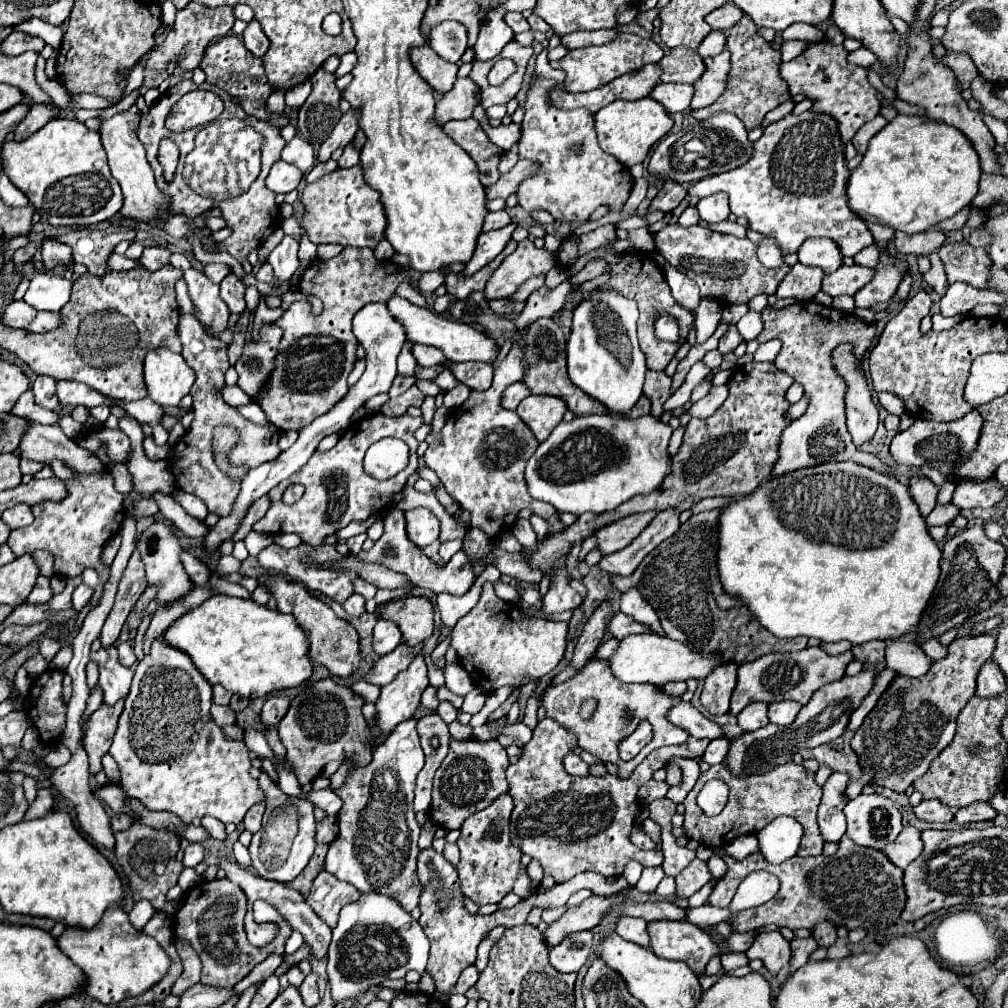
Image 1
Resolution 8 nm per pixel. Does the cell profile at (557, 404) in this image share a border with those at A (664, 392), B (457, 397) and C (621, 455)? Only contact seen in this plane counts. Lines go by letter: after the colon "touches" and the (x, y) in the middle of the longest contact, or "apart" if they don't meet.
A: apart
B: apart
C: touches (551, 431)

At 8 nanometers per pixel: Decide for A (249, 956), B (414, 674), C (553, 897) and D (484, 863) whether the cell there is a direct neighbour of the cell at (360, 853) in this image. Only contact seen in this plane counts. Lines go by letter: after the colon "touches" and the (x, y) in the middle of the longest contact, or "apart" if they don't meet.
A: apart
B: touches (398, 724)
C: touches (418, 879)
D: apart

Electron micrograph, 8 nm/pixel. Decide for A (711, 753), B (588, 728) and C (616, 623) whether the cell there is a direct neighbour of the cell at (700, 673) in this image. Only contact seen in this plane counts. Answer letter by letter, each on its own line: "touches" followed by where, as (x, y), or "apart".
A: apart
B: touches (629, 682)
C: touches (636, 634)

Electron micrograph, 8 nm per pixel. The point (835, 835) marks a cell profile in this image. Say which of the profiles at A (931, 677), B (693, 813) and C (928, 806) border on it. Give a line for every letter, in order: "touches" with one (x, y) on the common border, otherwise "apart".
A: touches (845, 791)
B: touches (817, 816)
C: apart

